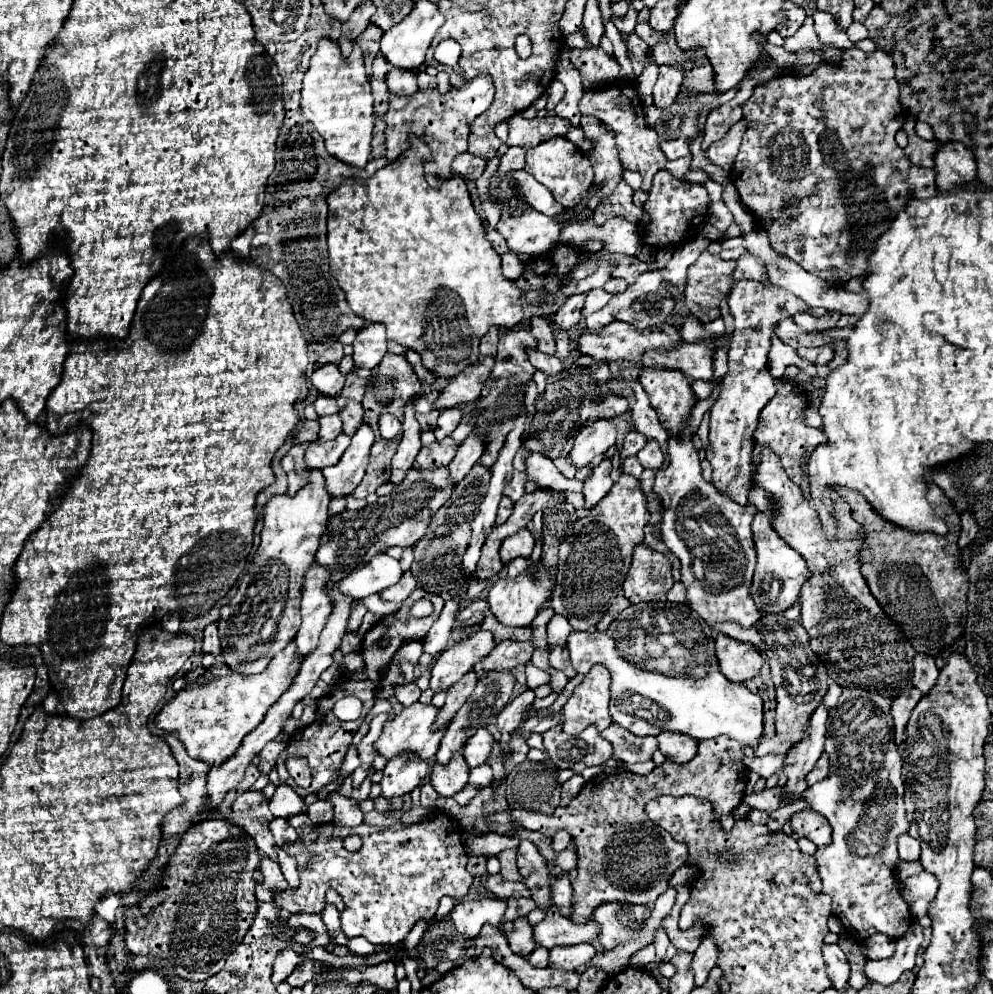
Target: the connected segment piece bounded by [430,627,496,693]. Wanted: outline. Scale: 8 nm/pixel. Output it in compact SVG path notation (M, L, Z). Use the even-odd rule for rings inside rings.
M470 627L462 631L462 639L456 641L454 647L444 651L432 665L430 689L432 693L448 691L466 671L472 671L474 665L484 659L494 649L494 639L490 631L482 631L480 627Z

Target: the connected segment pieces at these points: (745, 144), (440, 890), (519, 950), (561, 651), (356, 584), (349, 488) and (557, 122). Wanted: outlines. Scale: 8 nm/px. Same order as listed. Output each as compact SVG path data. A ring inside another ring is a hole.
M848 49L846 57L840 65L820 65L812 75L796 77L786 73L754 89L754 95L744 105L744 115L750 123L730 175L744 207L758 219L758 227L768 231L774 251L786 255L804 271L826 279L830 287L838 287L852 277L864 277L870 251L874 251L874 239L838 243L844 229L856 233L868 225L894 221L906 199L928 199L938 193L934 169L910 163L894 141L894 133L904 123L904 111L898 101L898 81L890 55L882 49L872 53Z
M438 813L432 821L422 821L412 827L406 827L402 823L396 823L392 827L362 825L362 829L338 827L334 823L318 825L304 839L284 847L284 851L288 855L298 859L300 887L298 889L288 887L286 891L278 893L274 897L274 901L284 915L294 915L294 913L320 915L324 909L324 891L336 889L346 905L346 909L340 913L340 921L342 921L342 931L346 933L348 939L364 937L374 945L398 945L404 941L404 937L412 931L412 927L418 921L434 919L440 897L450 895L450 897L462 899L468 893L474 877L466 871L468 857L466 857L464 845L456 845L456 843L460 843L460 839L462 839L460 823L444 813ZM352 833L360 833L360 837L364 841L362 849L358 853L350 853L342 847L342 841Z
M526 917L516 919L516 921L512 923L512 931L508 931L506 937L508 937L510 949L512 949L516 955L526 957L526 955L530 955L530 953L534 951L534 947L536 947L536 943L534 943L534 939L532 939L532 925L528 923Z
M554 647L550 651L550 665L558 671L562 671L568 679L572 679L576 675L572 663L570 663L570 657L568 657L568 651L564 647Z
M382 553L376 555L370 563L354 569L346 579L340 583L340 593L348 595L350 599L364 599L372 593L380 593L386 587L398 583L402 577L400 563L390 555Z
M364 423L354 433L352 443L350 443L348 451L344 451L342 459L334 467L322 469L322 475L326 479L326 489L330 491L332 497L350 495L360 485L366 465L368 465L372 443L374 443L374 433Z
M514 115L508 123L510 123L510 135L508 135L506 145L522 147L522 149L530 149L546 139L566 135L570 127L566 119L560 119L556 115L546 115L546 117L536 117L536 119L524 119L520 115Z

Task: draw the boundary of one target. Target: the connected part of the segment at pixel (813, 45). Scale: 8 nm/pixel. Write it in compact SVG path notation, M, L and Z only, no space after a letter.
M810 15L804 21L804 25L798 29L798 33L786 39L784 49L786 51L796 51L796 49L828 49L828 51L832 51L828 45L824 45L824 43L818 41L818 37L814 33L814 25L812 25Z

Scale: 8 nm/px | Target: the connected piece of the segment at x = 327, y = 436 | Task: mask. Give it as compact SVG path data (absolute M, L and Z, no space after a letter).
M328 415L328 417L320 417L320 431L318 431L318 437L316 441L324 443L324 441L330 441L334 437L338 437L342 433L342 419L340 415Z

